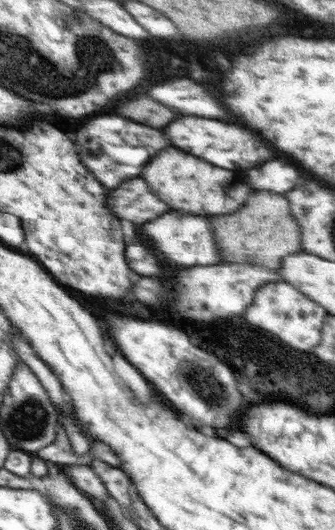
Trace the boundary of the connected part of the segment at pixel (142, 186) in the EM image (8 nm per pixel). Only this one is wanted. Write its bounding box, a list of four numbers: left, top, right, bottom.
[111,179,171,223]

